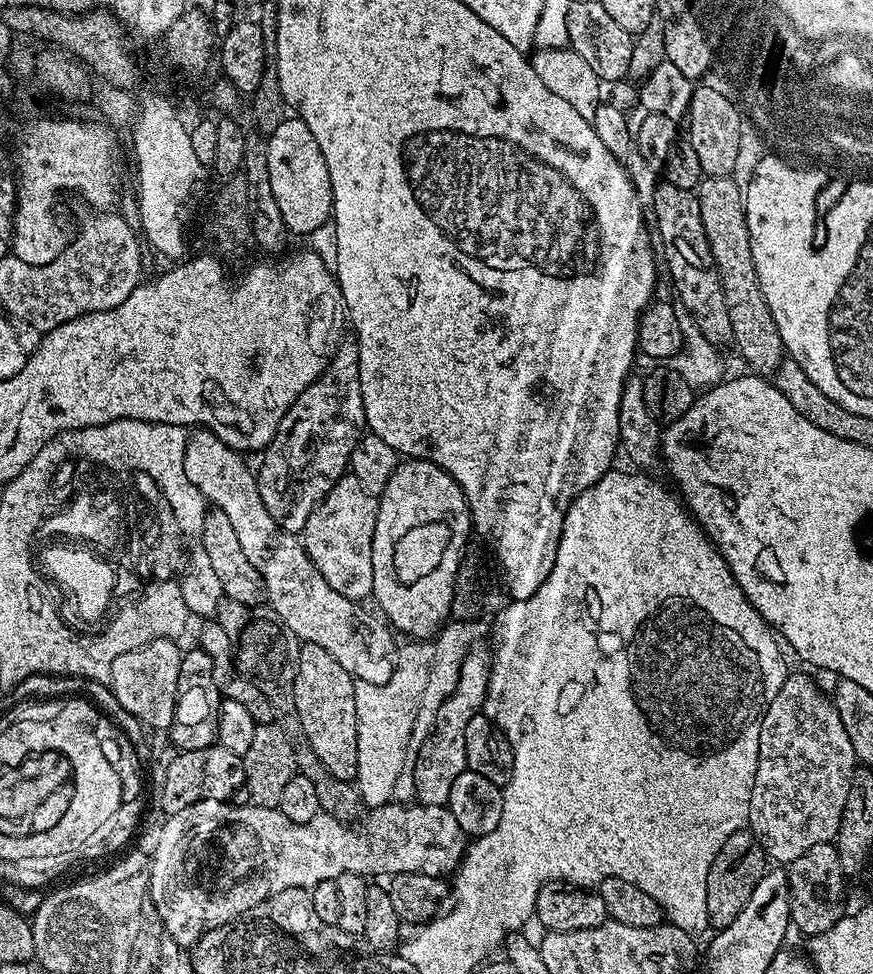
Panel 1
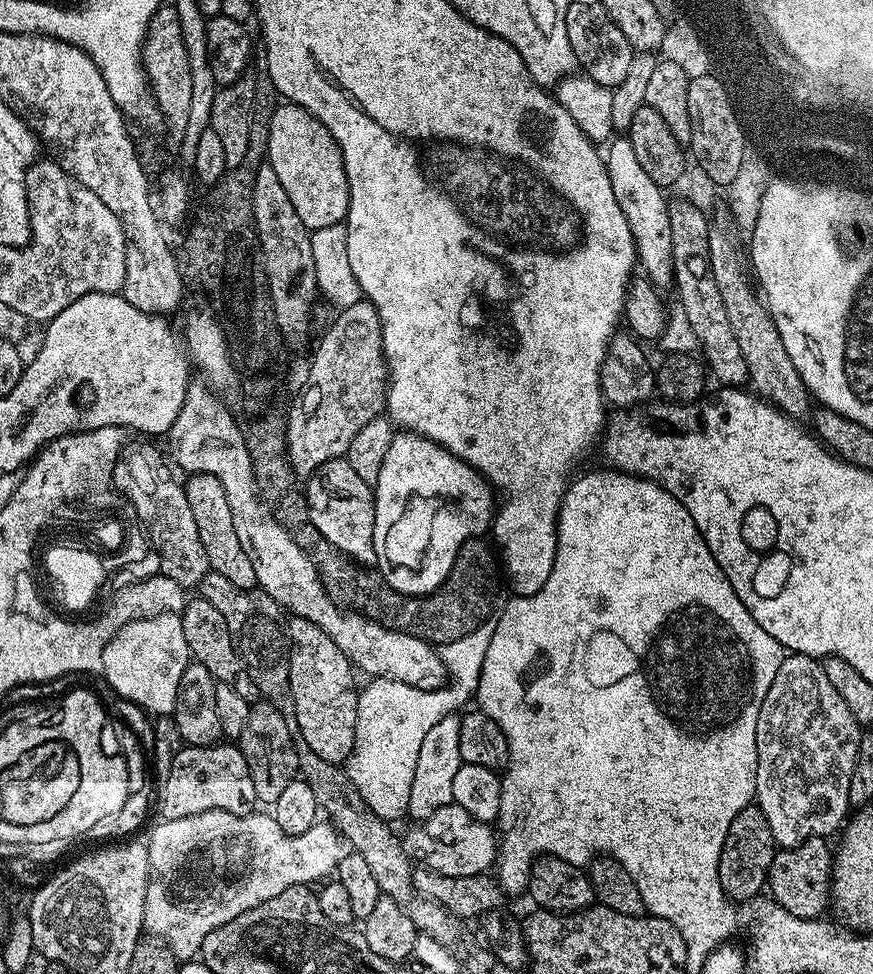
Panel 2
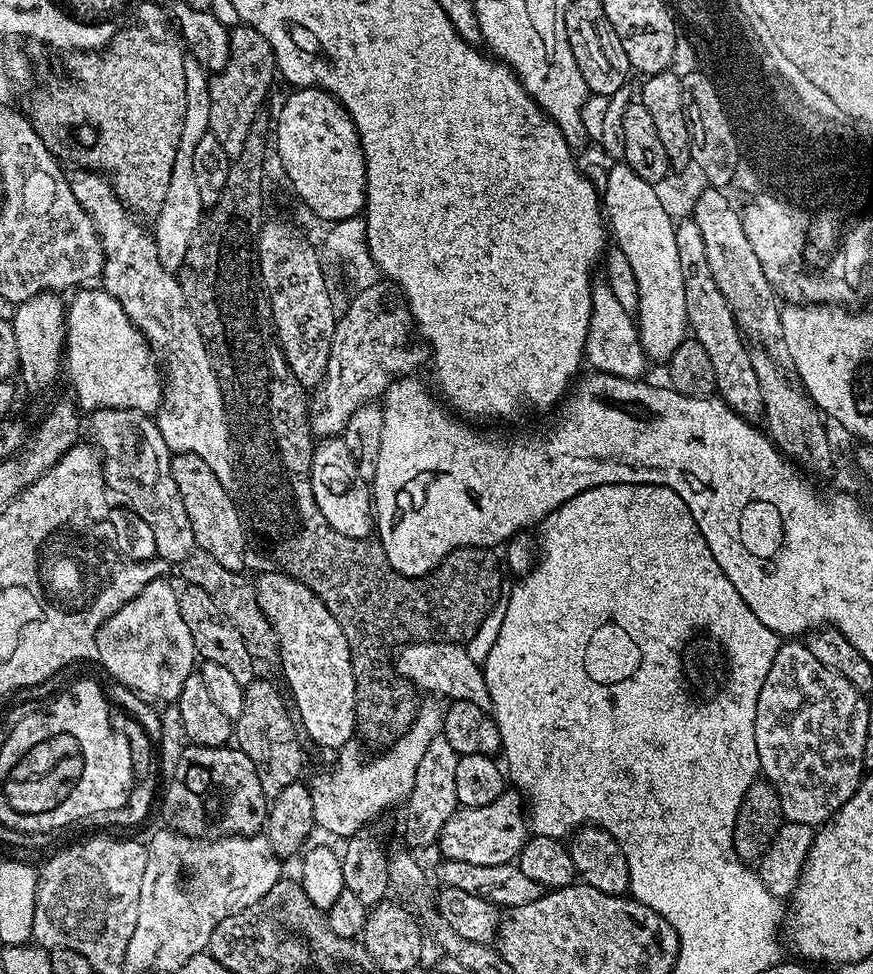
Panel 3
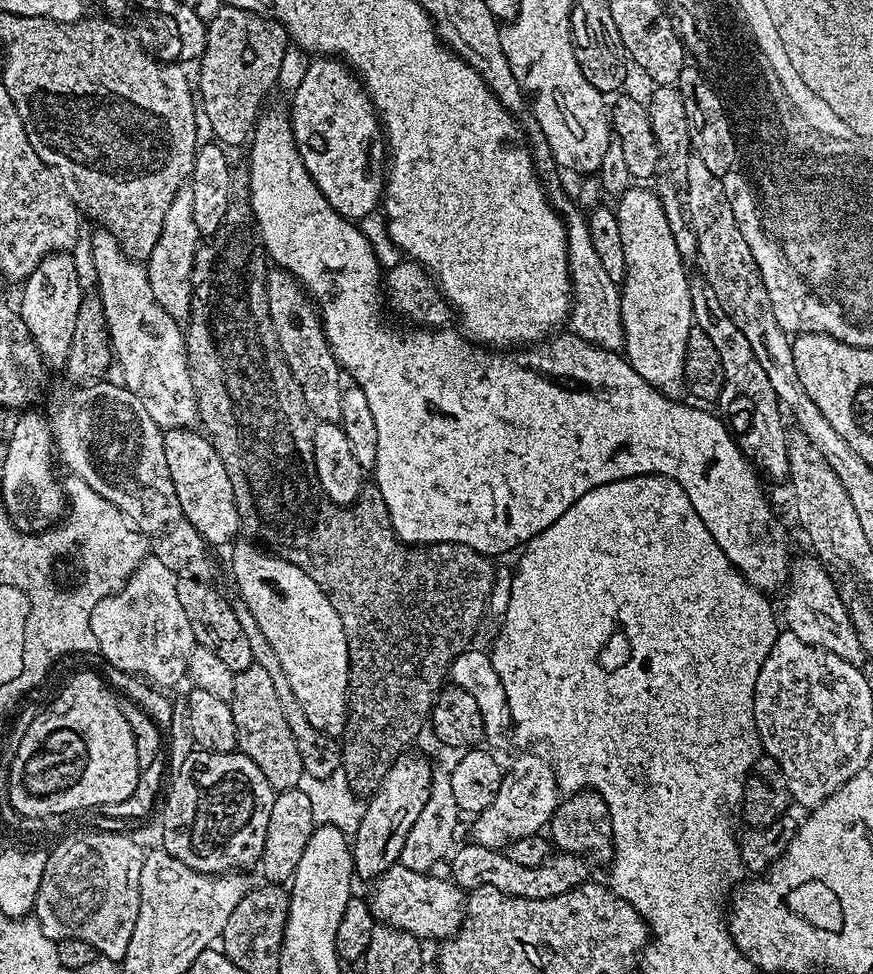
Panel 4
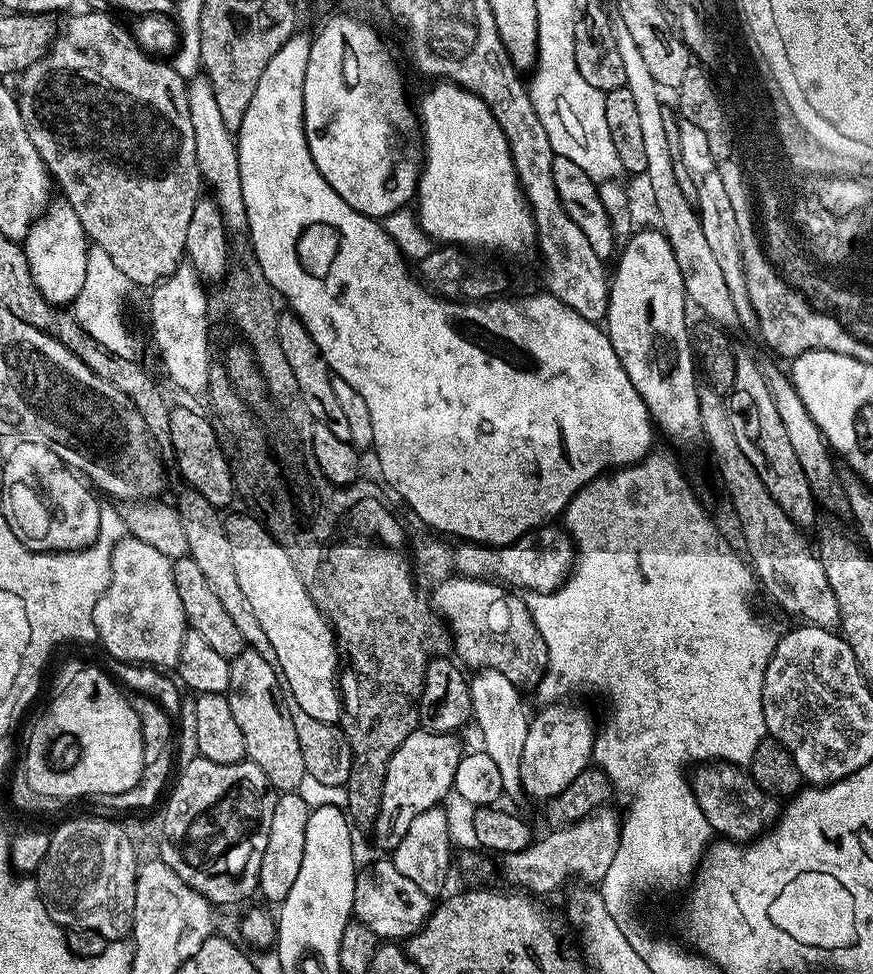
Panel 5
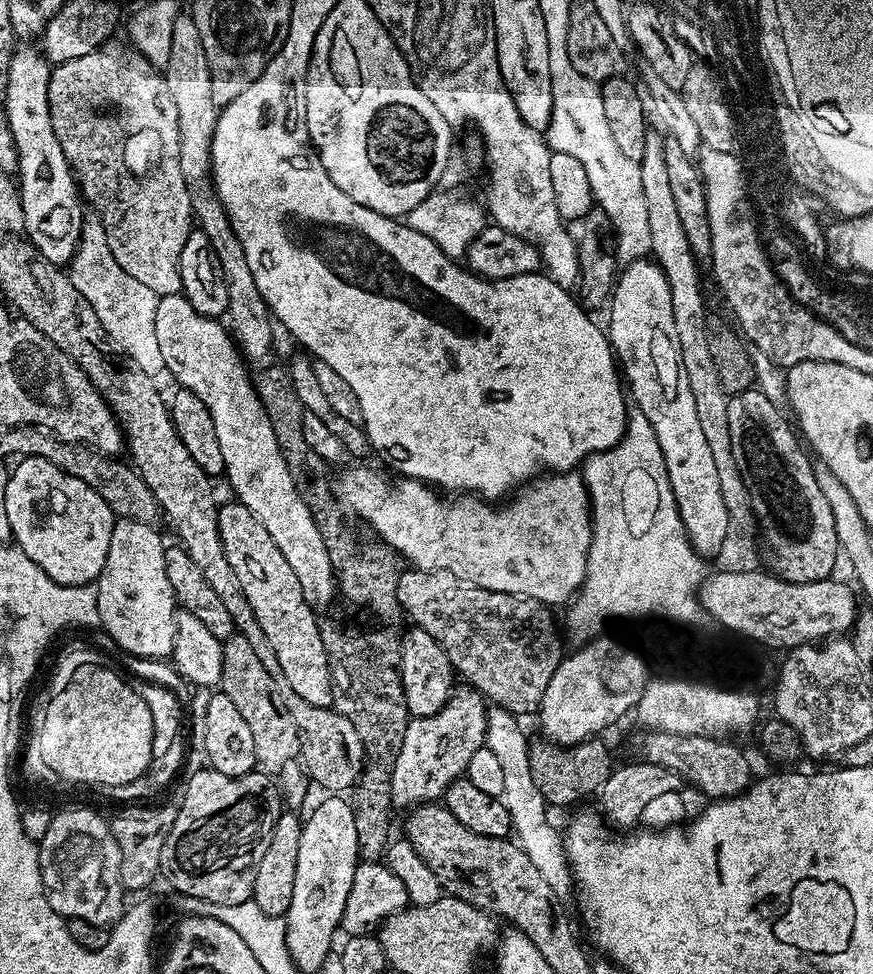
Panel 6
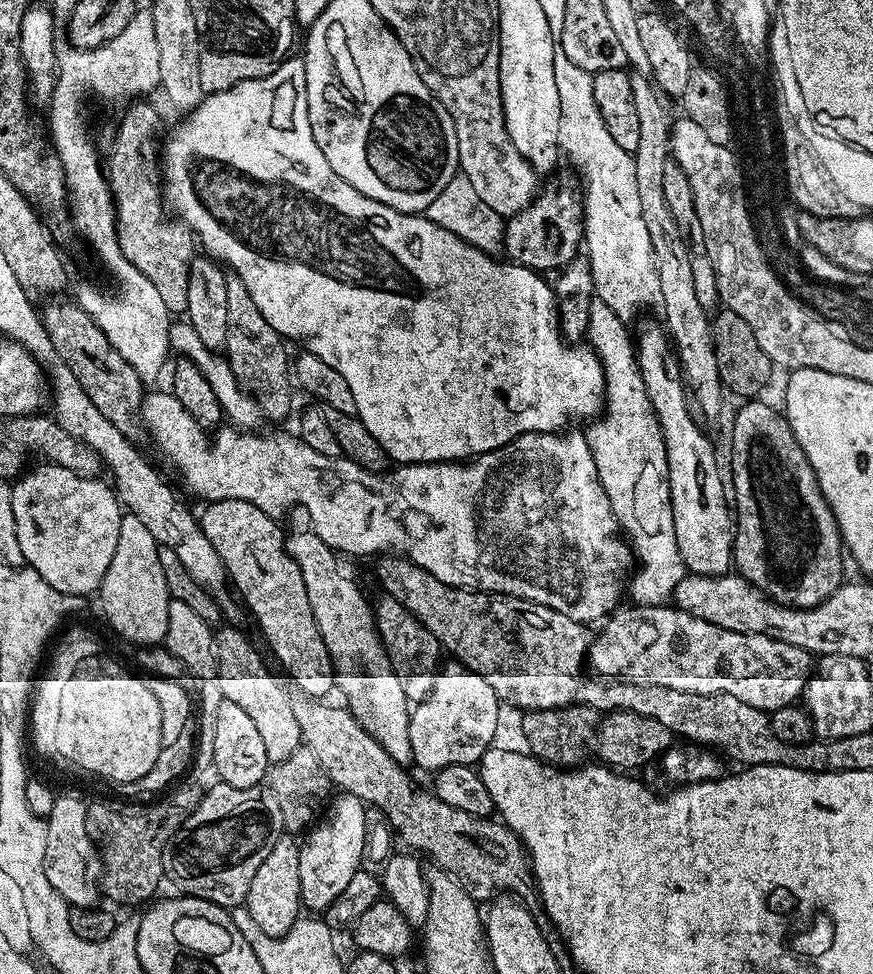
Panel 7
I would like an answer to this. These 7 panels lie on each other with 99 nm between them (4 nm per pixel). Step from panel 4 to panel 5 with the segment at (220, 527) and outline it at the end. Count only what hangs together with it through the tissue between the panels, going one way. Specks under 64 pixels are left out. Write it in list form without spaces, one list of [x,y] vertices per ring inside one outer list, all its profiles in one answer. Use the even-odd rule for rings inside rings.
[[[173,407],[168,413],[170,418],[170,430],[168,431],[168,444],[176,455],[176,468],[180,476],[185,480],[191,491],[202,494],[206,502],[215,506],[228,504],[232,500],[232,484],[234,488],[234,468],[224,457],[220,449],[221,437],[218,435],[218,428],[207,415],[195,412],[192,408]],[[208,420],[209,421],[208,421]],[[216,432],[217,436],[216,437]],[[220,439],[220,440],[219,440]]]

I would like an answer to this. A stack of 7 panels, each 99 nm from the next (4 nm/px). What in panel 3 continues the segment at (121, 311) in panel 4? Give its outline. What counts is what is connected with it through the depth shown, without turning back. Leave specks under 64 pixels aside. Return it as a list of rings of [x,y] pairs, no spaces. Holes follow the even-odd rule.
[[[72,168],[67,178],[74,198],[78,198],[82,210],[90,214],[90,222],[94,222],[94,230],[102,242],[104,291],[126,310],[126,318],[145,336],[166,369],[164,398],[154,416],[162,438],[166,438],[166,446],[173,453],[198,454],[225,486],[231,485],[234,469],[228,412],[224,409],[222,390],[206,342],[202,342],[202,334],[198,334],[179,279],[163,268],[153,233],[147,227],[144,229],[139,224],[141,221],[124,207],[107,176],[86,168]]]

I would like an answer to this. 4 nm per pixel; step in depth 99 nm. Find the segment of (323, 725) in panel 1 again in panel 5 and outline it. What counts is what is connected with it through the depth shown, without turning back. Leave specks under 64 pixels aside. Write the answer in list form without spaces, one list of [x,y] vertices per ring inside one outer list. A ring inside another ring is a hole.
[[[240,512],[237,516],[228,516],[224,521],[226,539],[230,541],[230,559],[234,561],[234,574],[238,577],[238,586],[242,586],[242,594],[250,601],[250,610],[254,610],[262,631],[268,641],[274,645],[274,655],[278,657],[278,666],[282,666],[282,674],[286,674],[286,682],[290,686],[290,694],[294,694],[294,702],[310,714],[310,718],[318,718],[318,722],[339,725],[342,720],[342,697],[338,687],[338,649],[336,638],[332,634],[332,625],[320,607],[310,598],[302,578],[298,574],[296,564],[290,553],[252,516]]]

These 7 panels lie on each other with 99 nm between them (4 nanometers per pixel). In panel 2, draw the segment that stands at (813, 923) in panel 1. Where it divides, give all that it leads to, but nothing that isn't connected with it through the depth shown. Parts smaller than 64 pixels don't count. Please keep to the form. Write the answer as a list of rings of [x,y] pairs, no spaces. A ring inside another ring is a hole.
[[[815,836],[807,840],[806,843],[800,844],[797,848],[786,848],[777,851],[768,871],[766,888],[770,893],[771,899],[775,900],[777,904],[781,904],[786,910],[790,910],[790,914],[794,914],[803,920],[814,920],[823,917],[825,915],[824,911],[830,908],[832,904],[832,866],[834,863],[834,852],[831,847],[828,849],[828,843],[829,841],[825,837]]]

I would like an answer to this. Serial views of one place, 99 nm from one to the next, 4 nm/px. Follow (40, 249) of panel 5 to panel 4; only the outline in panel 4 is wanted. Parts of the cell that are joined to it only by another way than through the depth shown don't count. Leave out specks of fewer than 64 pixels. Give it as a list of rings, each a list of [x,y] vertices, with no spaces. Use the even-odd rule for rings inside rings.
[[[68,254],[47,256],[23,281],[24,293],[18,303],[22,322],[26,322],[26,330],[30,330],[45,365],[52,367],[53,364],[58,370],[63,369],[67,362],[82,299],[80,284],[76,281],[76,264],[70,257]]]

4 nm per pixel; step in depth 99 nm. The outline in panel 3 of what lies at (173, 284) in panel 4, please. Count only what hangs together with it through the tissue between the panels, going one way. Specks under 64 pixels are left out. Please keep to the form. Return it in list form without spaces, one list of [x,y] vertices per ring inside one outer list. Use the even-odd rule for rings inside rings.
[[[185,55],[183,70],[186,77],[186,115],[183,118],[182,135],[178,142],[173,169],[170,172],[170,185],[166,190],[165,201],[156,213],[152,225],[155,245],[158,247],[158,258],[164,269],[179,271],[189,249],[190,239],[200,229],[200,224],[206,214],[206,206],[199,197],[199,189],[195,184],[194,153],[196,143],[209,132],[210,92],[209,75],[196,58]]]

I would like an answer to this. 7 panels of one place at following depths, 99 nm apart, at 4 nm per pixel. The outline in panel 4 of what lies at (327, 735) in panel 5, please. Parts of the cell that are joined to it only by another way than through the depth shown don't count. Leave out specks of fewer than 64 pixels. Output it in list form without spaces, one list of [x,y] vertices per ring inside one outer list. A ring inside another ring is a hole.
[[[243,602],[233,603],[234,614],[238,614],[238,622],[242,626],[242,631],[246,633],[246,639],[250,641],[250,654],[253,661],[262,666],[262,670],[270,673],[270,678],[274,681],[274,690],[278,690],[278,699],[282,702],[282,714],[286,714],[286,722],[290,722],[290,734],[294,734],[294,743],[298,746],[298,754],[302,758],[304,775],[314,778],[326,778],[333,776],[335,772],[341,771],[340,762],[341,745],[333,737],[328,736],[322,730],[314,730],[310,722],[306,722],[306,714],[302,714],[302,706],[294,698],[294,690],[290,690],[290,682],[286,682],[286,673],[278,663],[278,654],[274,654],[270,642],[266,642],[266,634],[262,634],[258,622],[254,622],[254,614]]]

